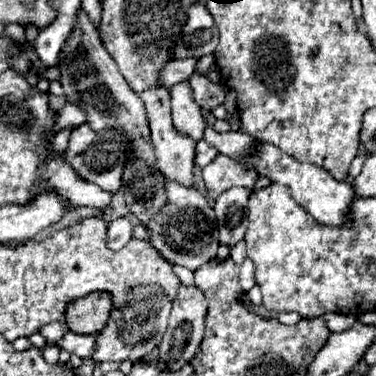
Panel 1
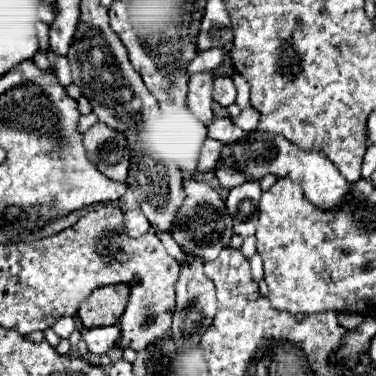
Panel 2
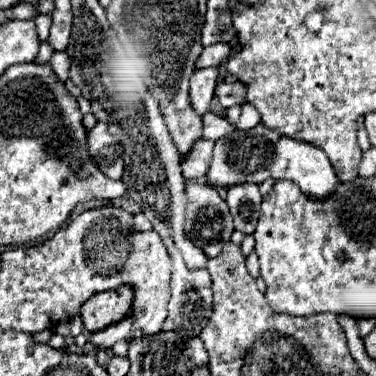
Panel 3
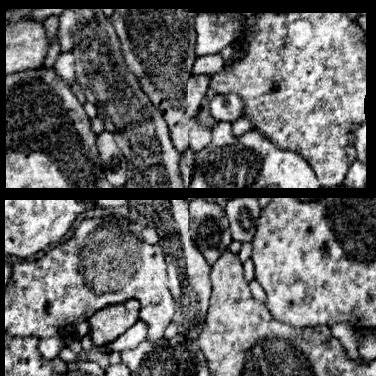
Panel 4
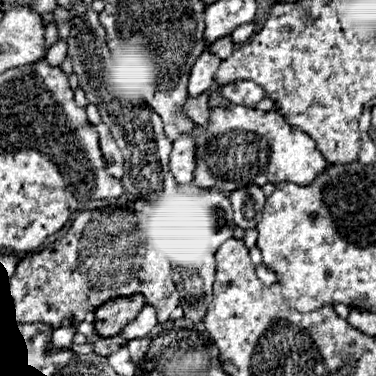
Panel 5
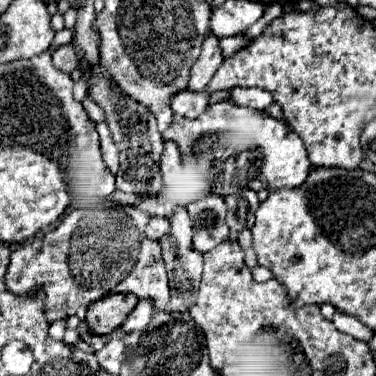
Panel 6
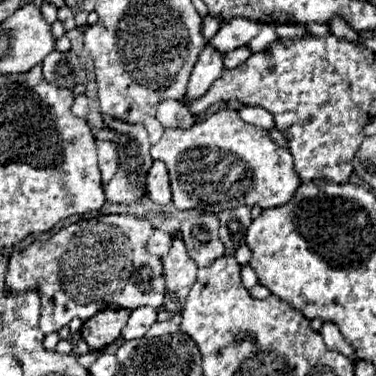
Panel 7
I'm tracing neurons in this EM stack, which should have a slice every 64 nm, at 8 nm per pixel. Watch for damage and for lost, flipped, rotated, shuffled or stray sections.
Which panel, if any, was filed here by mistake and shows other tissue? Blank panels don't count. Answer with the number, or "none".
none

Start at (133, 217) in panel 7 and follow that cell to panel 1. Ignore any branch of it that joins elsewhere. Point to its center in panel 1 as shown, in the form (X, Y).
(16, 291)

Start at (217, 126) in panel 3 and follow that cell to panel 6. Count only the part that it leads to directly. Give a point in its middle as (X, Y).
(189, 105)

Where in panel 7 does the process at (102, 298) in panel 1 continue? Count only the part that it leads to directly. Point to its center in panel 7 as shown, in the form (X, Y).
(100, 332)

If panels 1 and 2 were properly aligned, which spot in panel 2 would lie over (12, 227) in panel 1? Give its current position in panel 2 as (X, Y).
(24, 219)

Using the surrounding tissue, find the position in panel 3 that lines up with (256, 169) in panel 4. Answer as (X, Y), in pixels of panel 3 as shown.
(266, 157)

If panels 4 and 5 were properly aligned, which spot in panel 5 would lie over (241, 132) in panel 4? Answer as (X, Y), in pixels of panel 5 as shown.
(252, 117)

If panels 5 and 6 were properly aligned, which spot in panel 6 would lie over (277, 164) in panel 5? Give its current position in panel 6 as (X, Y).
(274, 168)

